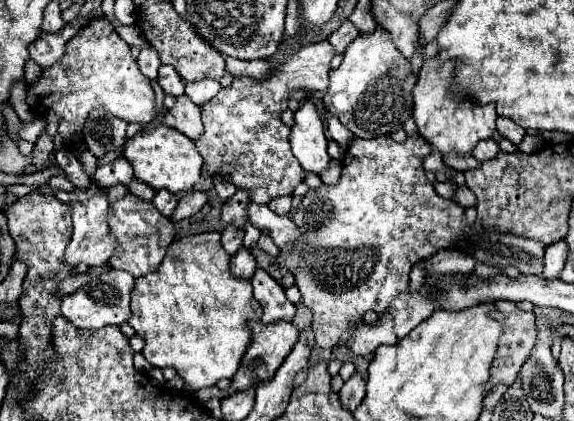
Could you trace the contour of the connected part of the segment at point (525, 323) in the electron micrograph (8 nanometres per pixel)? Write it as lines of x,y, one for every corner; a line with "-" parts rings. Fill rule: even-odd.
497,301
493,319
505,323
505,333
501,335
497,357
491,369
491,379
485,391
491,391
501,381
511,385
517,379
525,357
529,357
535,345
533,313
521,311
513,301

